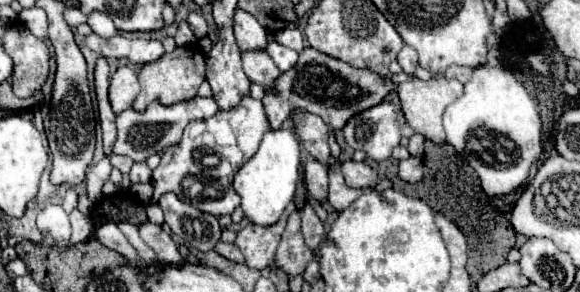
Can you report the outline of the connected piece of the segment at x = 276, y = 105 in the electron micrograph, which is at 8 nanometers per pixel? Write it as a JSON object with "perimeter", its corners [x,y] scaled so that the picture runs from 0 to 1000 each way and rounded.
{"perimeter":[[[528,161],[517,182],[510,229],[503,229],[500,243],[493,243],[486,264],[476,271],[479,325],[459,318],[452,332],[452,360],[459,373],[466,442],[479,442],[486,428],[486,414],[500,401],[503,353],[507,353],[500,339],[500,325],[534,325],[534,387],[552,394],[566,435],[590,442],[593,421],[603,401],[610,401],[610,387],[624,387],[645,360],[659,353],[679,305],[683,305],[683,284],[676,284],[676,271],[669,271],[669,264],[652,264],[652,250],[645,250],[638,236],[617,236],[593,209],[583,216],[583,202],[566,195],[538,161]]]}

